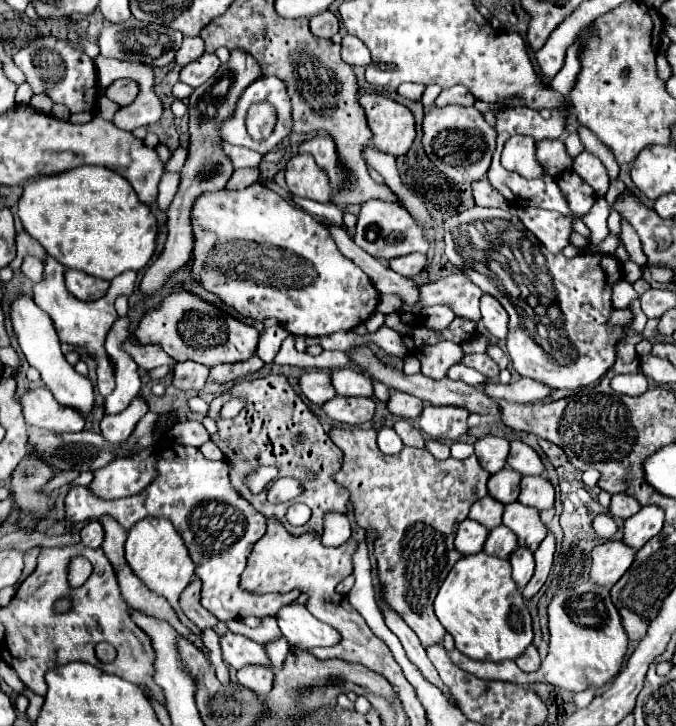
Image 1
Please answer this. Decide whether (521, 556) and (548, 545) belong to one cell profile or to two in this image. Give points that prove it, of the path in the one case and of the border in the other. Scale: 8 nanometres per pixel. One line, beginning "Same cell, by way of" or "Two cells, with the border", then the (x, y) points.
Two cells, with the border (521, 591), (523, 591), (523, 589), (526, 587), (526, 584), (530, 582), (535, 572), (535, 558), (533, 555), (533, 551)

